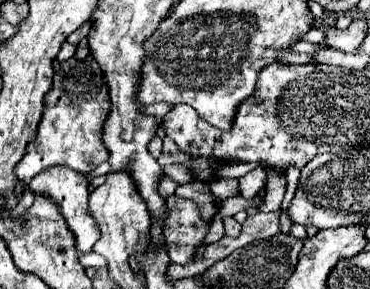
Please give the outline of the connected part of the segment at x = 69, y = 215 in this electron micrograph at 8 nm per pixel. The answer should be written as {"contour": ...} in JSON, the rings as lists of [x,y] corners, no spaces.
{"contour":[[[57,167],[57,169],[47,169],[45,173],[39,173],[37,177],[33,177],[33,181],[29,183],[31,191],[37,191],[41,195],[45,195],[47,199],[51,199],[55,205],[59,205],[61,215],[69,227],[69,231],[75,235],[75,245],[79,253],[91,253],[93,245],[97,243],[97,239],[101,237],[101,229],[95,221],[95,217],[89,213],[87,203],[89,203],[89,181],[85,179],[83,173],[77,173],[73,169],[65,169],[65,167]]]}

